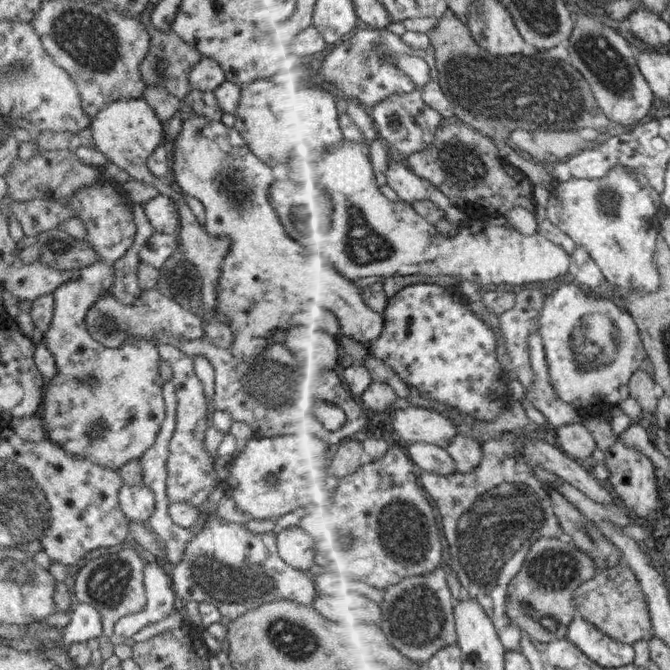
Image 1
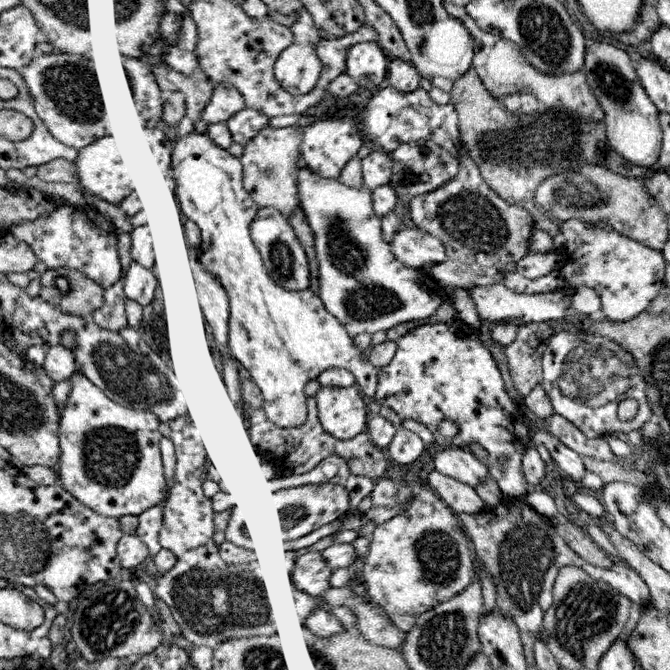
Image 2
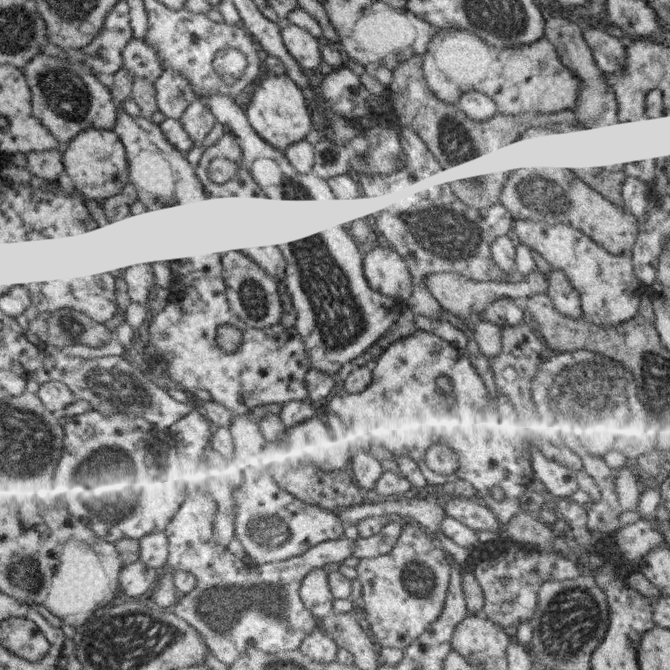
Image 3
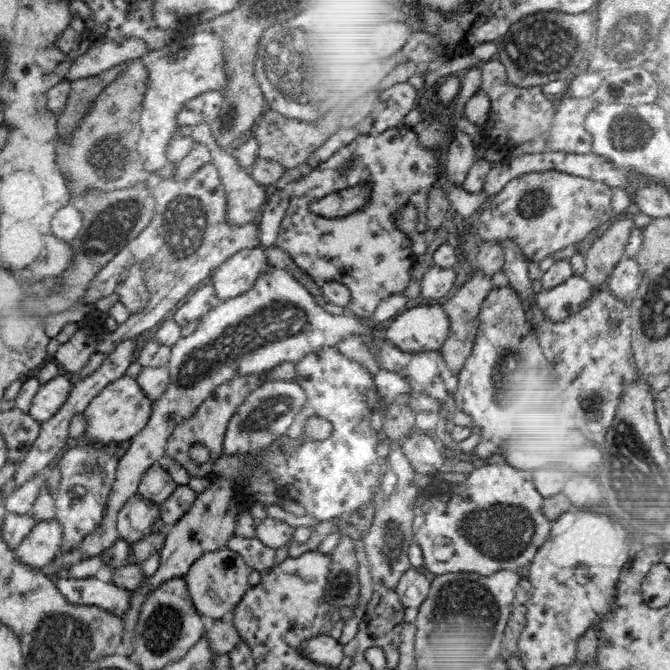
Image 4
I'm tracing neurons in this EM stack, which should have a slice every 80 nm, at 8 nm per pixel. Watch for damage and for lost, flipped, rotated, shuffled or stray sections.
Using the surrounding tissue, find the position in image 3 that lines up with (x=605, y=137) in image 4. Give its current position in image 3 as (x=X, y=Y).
(x=462, y=660)

